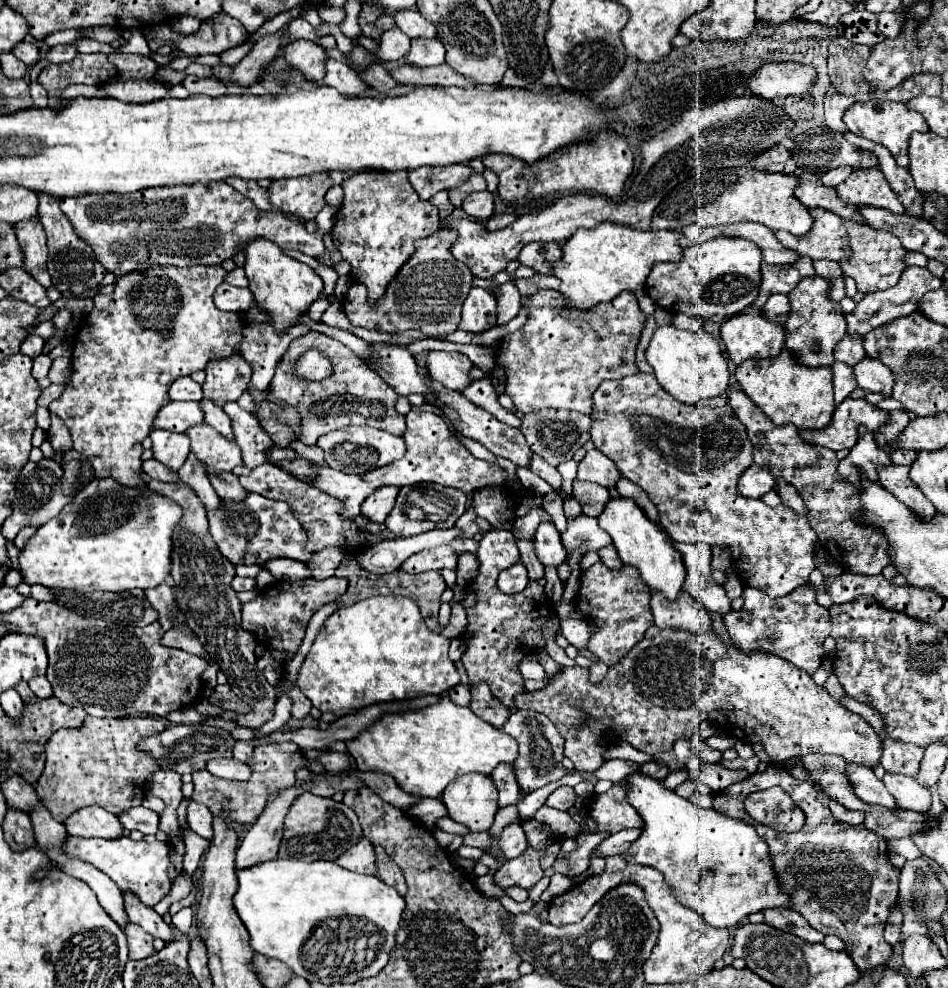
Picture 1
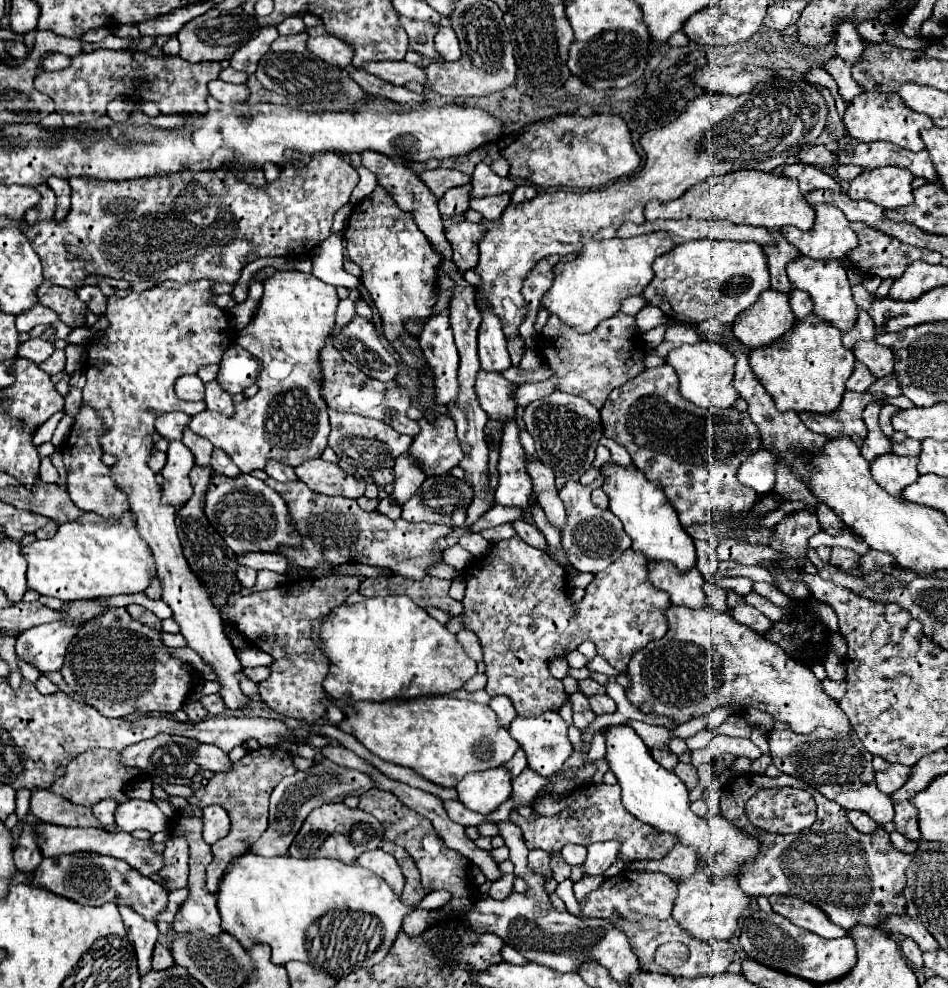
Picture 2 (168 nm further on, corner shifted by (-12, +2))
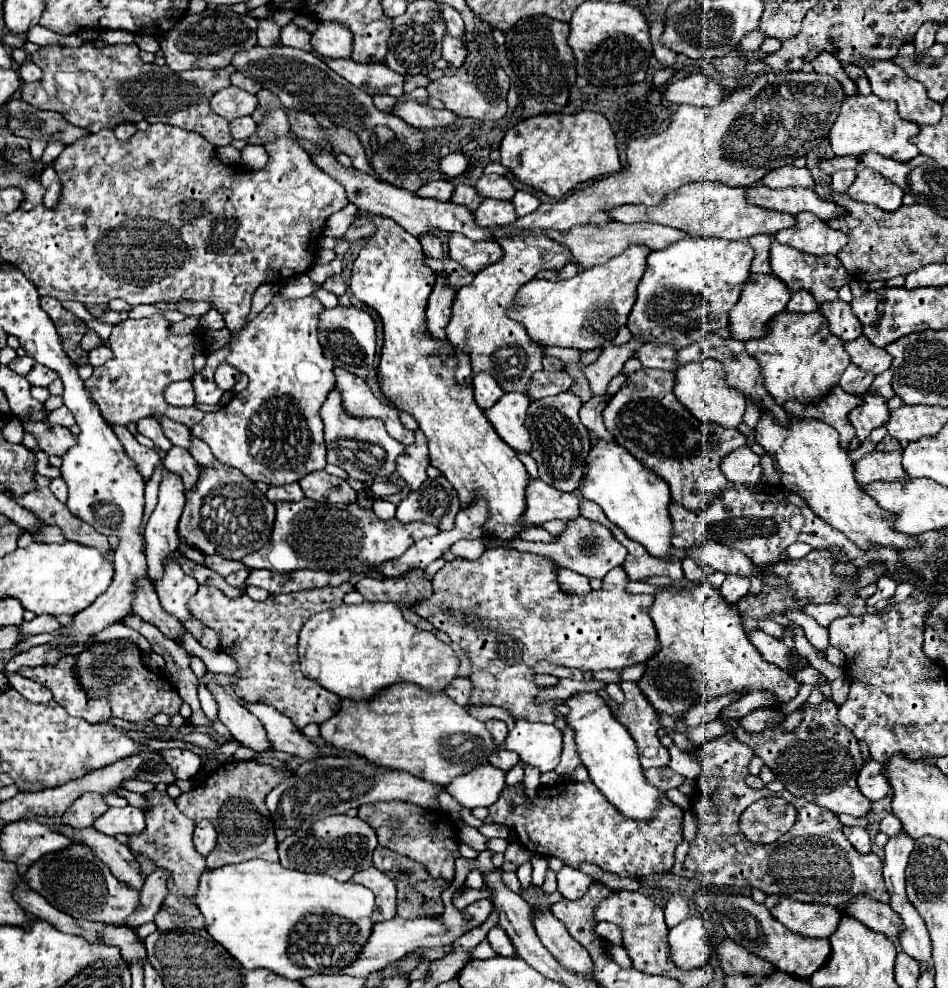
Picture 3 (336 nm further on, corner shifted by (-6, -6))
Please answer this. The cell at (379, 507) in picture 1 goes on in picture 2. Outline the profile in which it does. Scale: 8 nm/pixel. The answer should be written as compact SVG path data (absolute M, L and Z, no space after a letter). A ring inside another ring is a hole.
M411 452L403 454L403 458L395 462L393 470L395 470L395 482L391 498L397 504L405 504L417 492L417 488L423 484L427 476L423 474L423 470L419 470L419 466L415 466L415 462L411 462Z

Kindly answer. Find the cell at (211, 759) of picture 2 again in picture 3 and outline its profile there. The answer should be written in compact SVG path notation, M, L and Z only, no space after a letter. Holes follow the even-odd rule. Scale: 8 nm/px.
M161 750L165 754L165 762L169 762L173 774L177 774L177 778L181 780L193 780L197 776L197 772L203 766L201 756L193 754L191 750Z

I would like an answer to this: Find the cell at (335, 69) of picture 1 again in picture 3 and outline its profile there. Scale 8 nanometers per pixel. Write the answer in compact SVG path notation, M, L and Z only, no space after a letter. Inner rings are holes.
M397 100L393 114L415 128L445 128L455 120L449 110L437 110L429 104L419 104L417 100Z

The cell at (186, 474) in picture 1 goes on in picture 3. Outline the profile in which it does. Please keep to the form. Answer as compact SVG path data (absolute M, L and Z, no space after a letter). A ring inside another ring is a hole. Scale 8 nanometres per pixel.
M159 418L161 426L163 426L163 432L165 436L175 444L175 446L181 446L181 448L191 448L191 432L189 428L185 428L183 424L177 424L169 418Z

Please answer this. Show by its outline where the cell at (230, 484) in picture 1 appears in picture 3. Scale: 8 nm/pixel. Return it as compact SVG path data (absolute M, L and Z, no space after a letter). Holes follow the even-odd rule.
M193 438L193 450L189 450L191 456L197 460L197 464L205 466L205 468L211 468L215 464L215 456L211 454L209 446L197 438Z

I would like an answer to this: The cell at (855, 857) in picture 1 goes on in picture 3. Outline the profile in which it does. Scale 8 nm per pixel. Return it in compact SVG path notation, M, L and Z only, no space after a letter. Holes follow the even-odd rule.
M725 734L701 746L699 760L703 774L697 782L697 800L693 804L699 818L699 834L691 842L685 870L695 870L701 886L721 886L739 892L745 888L759 888L765 894L787 896L797 902L825 904L839 910L843 916L849 916L845 908L859 896L889 904L889 894L881 876L881 858L873 852L857 852L843 836L843 824L837 814L807 802L805 798L795 798L787 790L779 792L779 796L797 808L797 826L793 826L785 838L779 838L769 846L757 846L741 834L737 826L741 812L755 800L767 796L767 788L753 790L745 784L751 758L753 750L733 734Z

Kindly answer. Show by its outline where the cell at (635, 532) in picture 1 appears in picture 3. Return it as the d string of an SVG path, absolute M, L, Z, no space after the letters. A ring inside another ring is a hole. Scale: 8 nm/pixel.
M597 442L597 446L591 448L587 458L587 472L579 486L581 494L587 500L597 502L605 516L625 532L627 538L639 542L645 546L645 550L655 556L669 560L671 554L671 532L673 524L669 520L669 486L663 478L657 478L653 472L649 472L637 458L633 458L623 446L619 444L607 444Z

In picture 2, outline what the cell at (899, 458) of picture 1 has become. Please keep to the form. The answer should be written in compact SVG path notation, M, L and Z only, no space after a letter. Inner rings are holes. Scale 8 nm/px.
M905 438L903 442L891 442L891 450L895 454L905 454L905 456L919 456L919 450L921 450L921 444L915 442L913 438Z

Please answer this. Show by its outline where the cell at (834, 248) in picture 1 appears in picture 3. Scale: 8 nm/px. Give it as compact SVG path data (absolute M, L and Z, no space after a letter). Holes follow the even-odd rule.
M811 212L797 214L797 226L777 232L775 238L781 244L813 256L837 254L847 244L847 236L843 232L829 228L827 222Z

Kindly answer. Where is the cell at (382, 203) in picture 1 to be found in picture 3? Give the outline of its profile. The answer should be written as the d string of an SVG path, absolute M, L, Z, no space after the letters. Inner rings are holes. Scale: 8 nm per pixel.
M371 214L367 218L375 224L375 232L365 238L365 246L353 262L351 292L357 300L373 308L383 322L385 338L379 360L381 392L391 400L391 404L395 404L399 410L409 412L417 420L419 428L429 440L431 466L435 466L453 484L461 498L461 506L465 506L465 502L469 502L473 494L485 496L485 500L489 502L489 522L485 522L485 536L495 536L503 540L513 538L519 530L525 528L521 526L521 522L517 524L517 518L521 518L521 510L525 510L525 486L529 474L523 462L517 458L517 452L499 438L491 422L485 418L483 410L477 406L473 398L473 388L453 386L453 362L433 362L433 340L425 330L425 308L437 276L429 266L423 264L425 256L419 240L387 216Z

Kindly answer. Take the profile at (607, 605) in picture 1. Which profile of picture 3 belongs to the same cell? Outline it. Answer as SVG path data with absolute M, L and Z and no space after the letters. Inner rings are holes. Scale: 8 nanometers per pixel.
M491 548L475 562L451 560L433 578L433 596L413 606L413 610L429 620L437 630L445 632L457 642L471 660L469 680L475 686L471 704L489 704L507 710L515 720L549 722L557 720L555 706L559 700L537 702L541 686L535 684L535 664L551 662L557 666L587 670L623 670L627 666L643 664L657 652L657 634L649 616L649 606L655 602L651 594L629 594L629 576L623 566L613 568L603 578L603 588L585 596L563 594L553 574L553 562L515 548Z

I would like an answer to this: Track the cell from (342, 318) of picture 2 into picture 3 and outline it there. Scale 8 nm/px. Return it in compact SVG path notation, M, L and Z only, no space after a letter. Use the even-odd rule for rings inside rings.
M319 288L319 290L317 290L313 296L317 296L325 308L337 308L337 306L339 306L339 300L337 300L337 296L335 296L333 292L327 292L327 290L323 290L323 288Z

